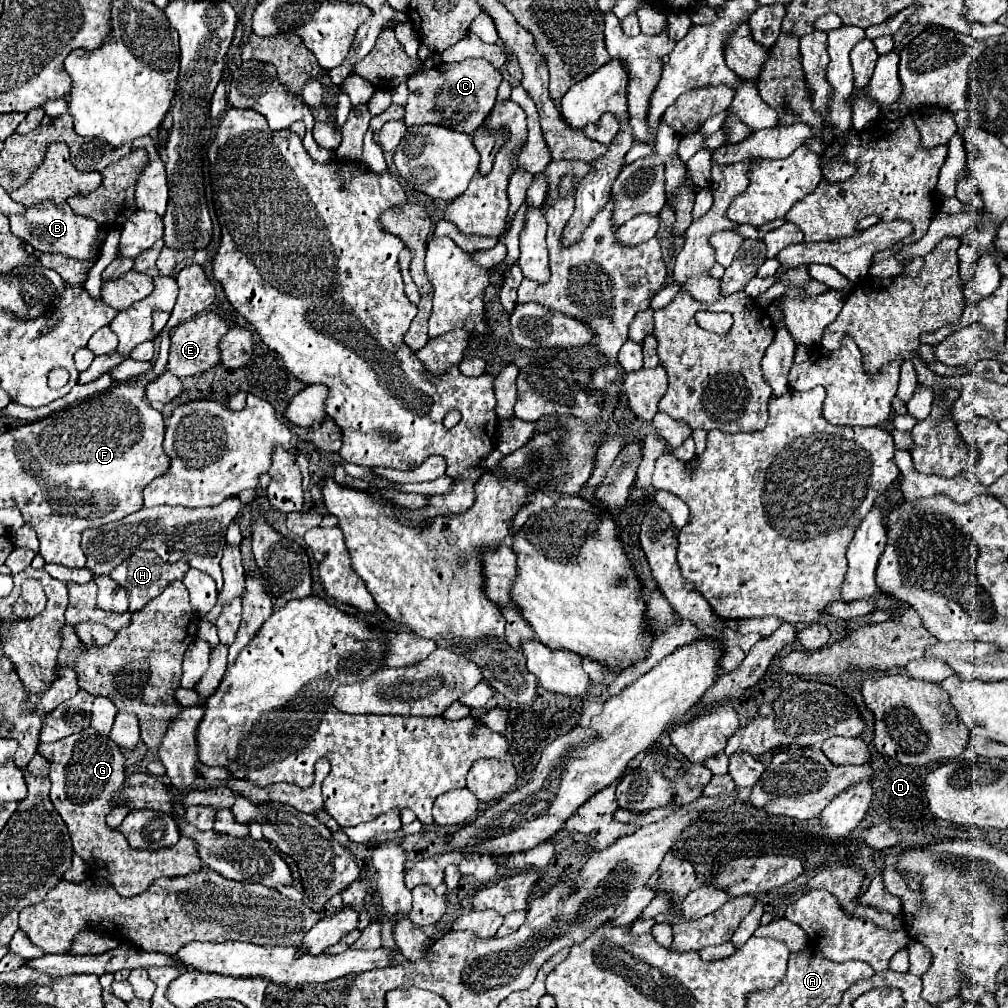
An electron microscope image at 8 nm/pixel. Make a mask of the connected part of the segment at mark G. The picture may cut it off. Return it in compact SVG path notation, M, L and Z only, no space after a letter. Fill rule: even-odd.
M88 727L66 739L42 743L38 753L50 761L50 801L70 831L74 853L84 859L92 875L112 883L120 895L138 895L158 877L188 875L190 871L198 871L202 867L196 855L196 845L186 837L180 837L178 845L170 849L154 853L132 851L124 835L108 829L104 819L112 811L112 791L120 791L124 787L124 755L108 735L104 737Z

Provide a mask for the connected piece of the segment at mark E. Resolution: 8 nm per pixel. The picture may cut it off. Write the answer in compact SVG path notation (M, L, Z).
M204 311L184 323L180 323L176 329L172 329L170 335L170 359L168 359L168 371L174 373L178 379L204 373L212 369L220 361L220 349L218 341L220 337L230 329L230 323L220 319L214 311Z

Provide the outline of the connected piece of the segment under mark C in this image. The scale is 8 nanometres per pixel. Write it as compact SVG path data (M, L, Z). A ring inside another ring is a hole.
M464 59L458 63L438 63L436 67L412 75L408 79L408 101L404 123L412 125L440 125L462 133L474 133L476 127L488 117L496 101L496 89L502 81L498 69L484 59Z

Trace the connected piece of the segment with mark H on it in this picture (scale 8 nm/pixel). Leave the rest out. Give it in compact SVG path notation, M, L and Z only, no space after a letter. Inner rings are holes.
M136 551L116 567L110 577L118 581L130 599L130 611L140 611L150 599L158 597L164 587L176 579L184 579L188 563L164 563L154 551Z

